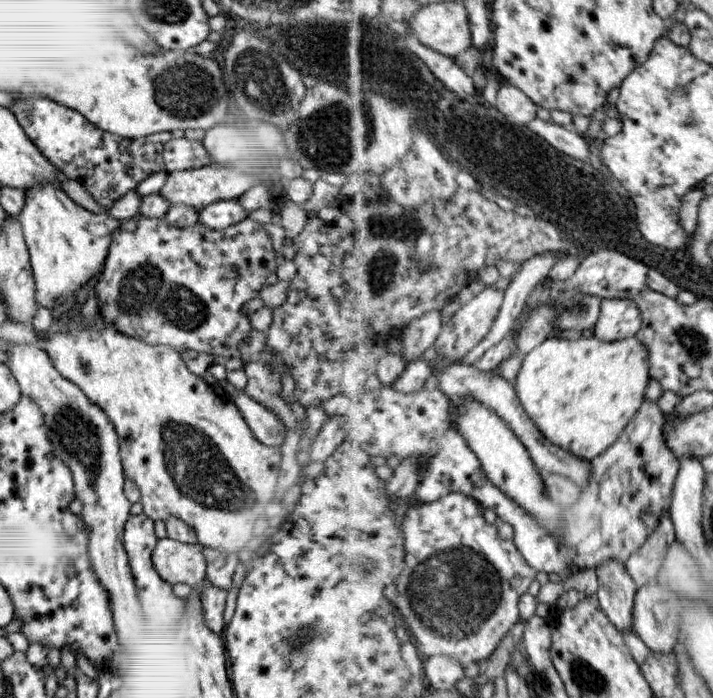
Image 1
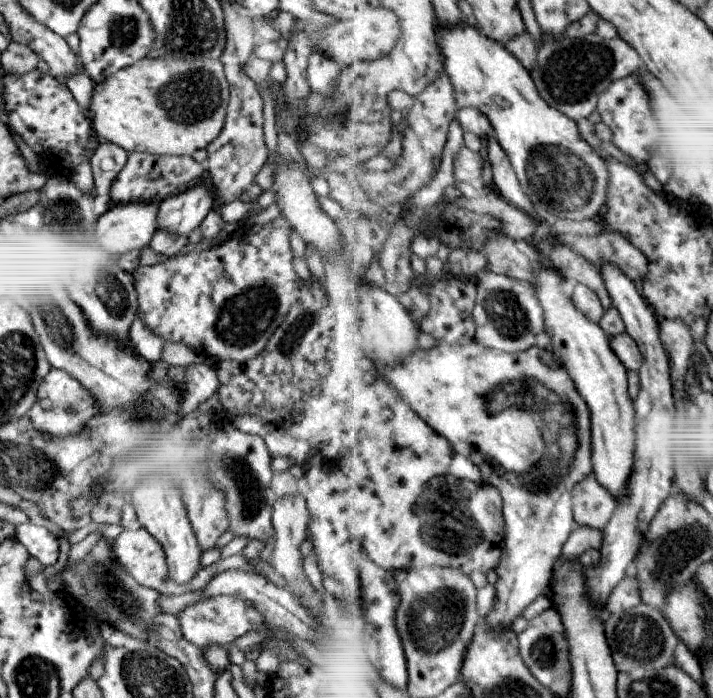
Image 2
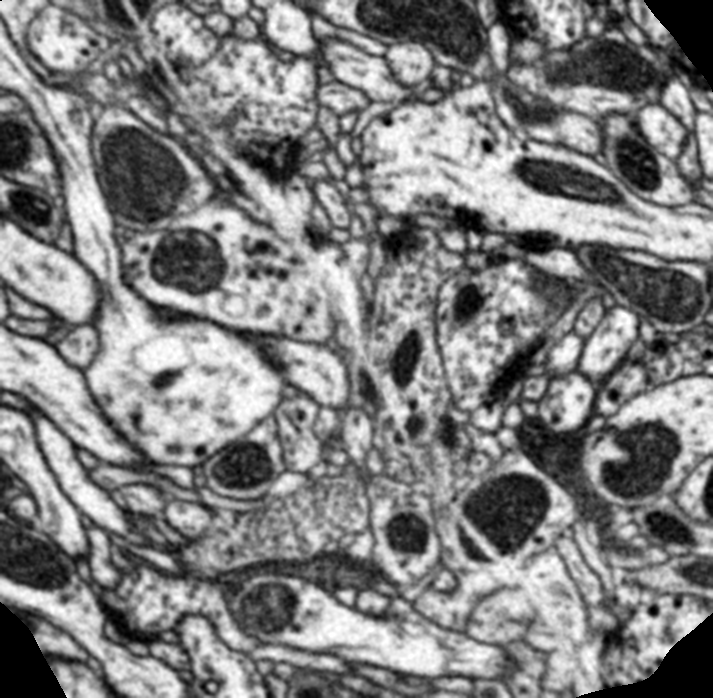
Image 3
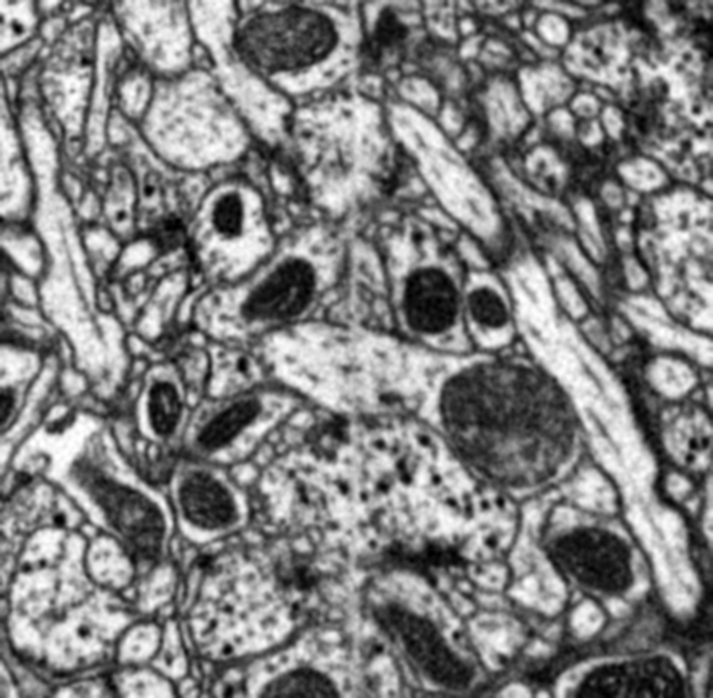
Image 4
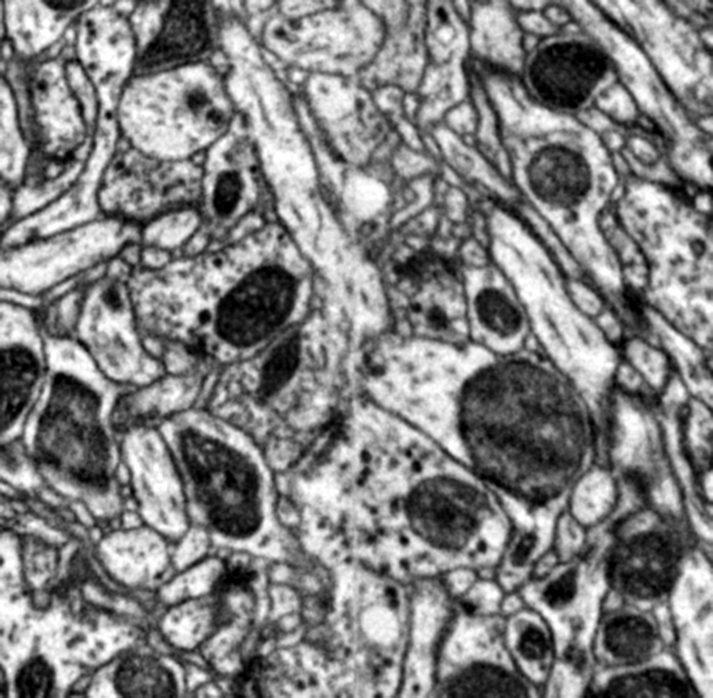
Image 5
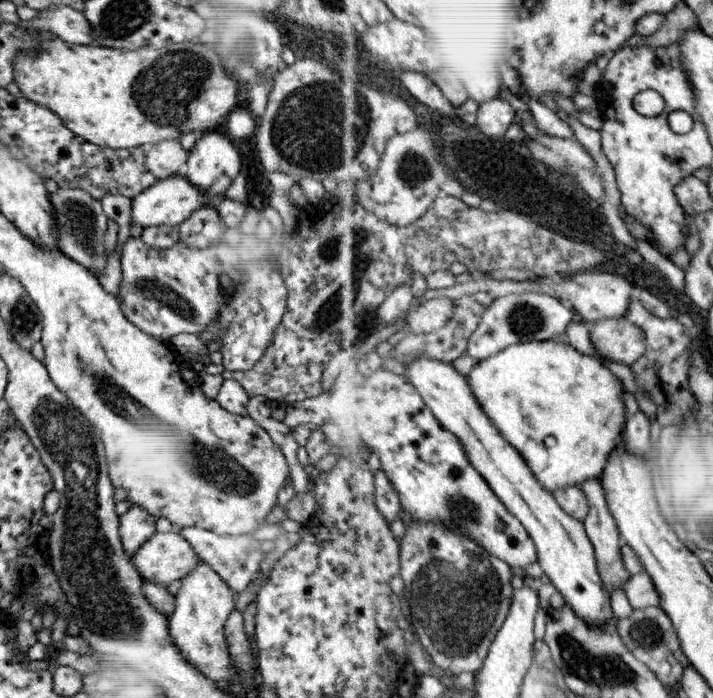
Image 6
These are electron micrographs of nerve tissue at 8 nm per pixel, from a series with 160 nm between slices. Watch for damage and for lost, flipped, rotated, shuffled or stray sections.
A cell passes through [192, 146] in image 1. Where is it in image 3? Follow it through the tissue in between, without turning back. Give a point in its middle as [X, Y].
[628, 379]

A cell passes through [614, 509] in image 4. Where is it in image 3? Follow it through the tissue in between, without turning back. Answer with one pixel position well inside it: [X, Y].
[77, 347]

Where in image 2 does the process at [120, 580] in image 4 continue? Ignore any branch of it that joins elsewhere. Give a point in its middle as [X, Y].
[142, 555]

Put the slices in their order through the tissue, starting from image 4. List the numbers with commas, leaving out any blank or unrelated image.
4, 5, 2, 3, 6, 1

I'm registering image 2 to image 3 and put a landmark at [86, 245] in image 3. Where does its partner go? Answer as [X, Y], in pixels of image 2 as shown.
[530, 592]

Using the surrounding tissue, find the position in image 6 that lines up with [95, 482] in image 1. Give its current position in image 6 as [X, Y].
[88, 479]

